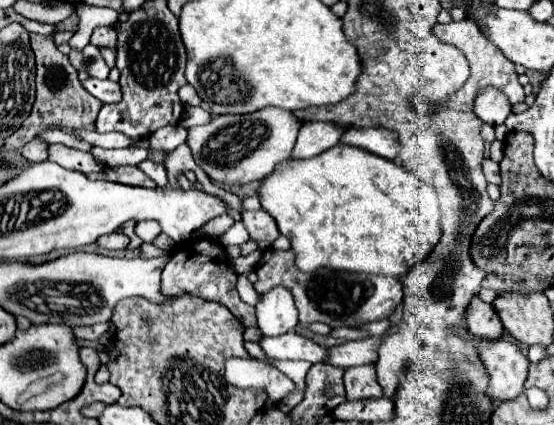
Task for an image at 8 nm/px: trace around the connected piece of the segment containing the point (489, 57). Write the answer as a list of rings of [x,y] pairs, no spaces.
[[[464,19],[460,23],[448,23],[448,25],[434,25],[434,35],[442,41],[442,43],[448,43],[448,45],[454,45],[456,49],[462,51],[462,55],[466,57],[468,65],[470,65],[470,77],[468,81],[448,99],[448,107],[456,109],[456,111],[472,111],[474,109],[474,99],[476,95],[486,89],[486,87],[494,87],[498,91],[502,91],[510,105],[516,105],[516,103],[522,103],[524,101],[524,89],[522,85],[518,83],[518,73],[514,69],[514,63],[510,63],[496,47],[488,45],[488,41],[484,41],[482,33],[478,31],[478,27],[470,21],[470,19]]]

